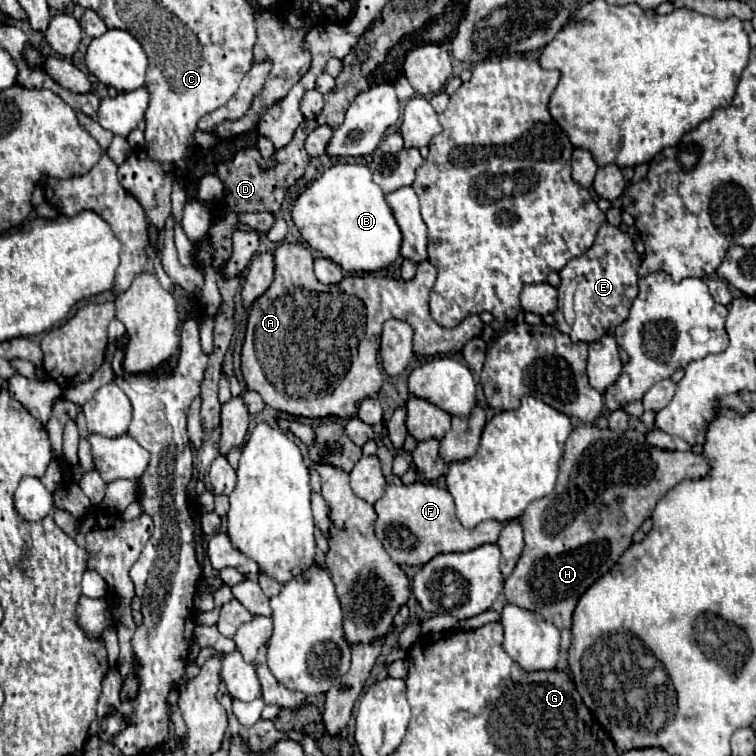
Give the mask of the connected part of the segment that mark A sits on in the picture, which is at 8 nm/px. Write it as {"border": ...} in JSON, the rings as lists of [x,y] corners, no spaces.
{"border":[[[279,244],[273,252],[275,256],[275,280],[273,284],[269,286],[269,290],[259,296],[255,300],[255,304],[251,306],[251,312],[249,312],[249,320],[247,320],[247,334],[245,334],[245,342],[243,342],[243,352],[241,352],[241,374],[243,374],[243,380],[245,380],[245,386],[247,390],[255,390],[261,394],[263,402],[275,410],[281,410],[285,414],[291,414],[291,416],[299,416],[299,418],[325,418],[325,416],[337,416],[337,418],[345,418],[349,420],[355,412],[357,412],[357,406],[361,400],[365,398],[377,398],[377,392],[383,384],[383,374],[378,364],[378,353],[380,349],[380,336],[382,333],[383,322],[389,320],[389,318],[403,318],[407,320],[413,328],[415,328],[415,354],[417,356],[435,356],[435,354],[457,354],[463,350],[463,346],[473,338],[473,336],[479,336],[484,328],[484,323],[479,316],[467,316],[461,324],[453,326],[453,328],[443,328],[439,326],[433,318],[431,318],[431,312],[429,312],[429,294],[431,294],[431,288],[435,284],[435,268],[429,264],[429,262],[421,262],[419,268],[417,268],[417,274],[415,278],[411,280],[401,280],[401,278],[381,278],[381,276],[373,276],[373,274],[365,274],[365,276],[347,276],[341,280],[341,284],[321,284],[315,274],[313,274],[313,256],[307,248],[303,248],[301,244]]]}

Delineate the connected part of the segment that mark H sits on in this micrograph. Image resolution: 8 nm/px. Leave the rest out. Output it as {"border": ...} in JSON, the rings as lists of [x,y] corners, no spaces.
{"border":[[[595,424],[577,426],[565,444],[555,490],[549,496],[531,502],[519,518],[525,532],[525,550],[513,574],[505,580],[507,602],[539,612],[557,628],[571,628],[573,610],[581,594],[617,564],[621,554],[633,544],[633,534],[647,518],[651,518],[657,502],[679,482],[705,478],[709,476],[709,470],[711,466],[701,454],[659,450],[637,430],[615,432],[609,428],[599,430]]]}

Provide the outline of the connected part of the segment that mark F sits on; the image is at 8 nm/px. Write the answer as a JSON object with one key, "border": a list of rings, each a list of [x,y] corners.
{"border":[[[389,484],[387,494],[375,502],[375,534],[383,542],[385,550],[399,566],[423,566],[437,554],[445,552],[469,552],[481,544],[497,542],[501,528],[507,522],[481,522],[477,528],[467,530],[455,518],[453,496],[437,488],[435,484]]]}

